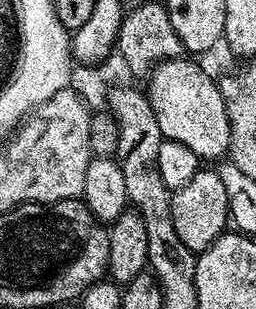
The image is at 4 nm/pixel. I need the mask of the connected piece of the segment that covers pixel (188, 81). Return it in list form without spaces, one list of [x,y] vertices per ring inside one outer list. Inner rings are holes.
[[[192,57],[168,59],[152,68],[147,76],[146,94],[158,117],[158,129],[163,138],[182,141],[186,149],[194,149],[202,161],[220,161],[228,155],[230,145],[230,121],[226,113],[219,82],[211,79]]]

